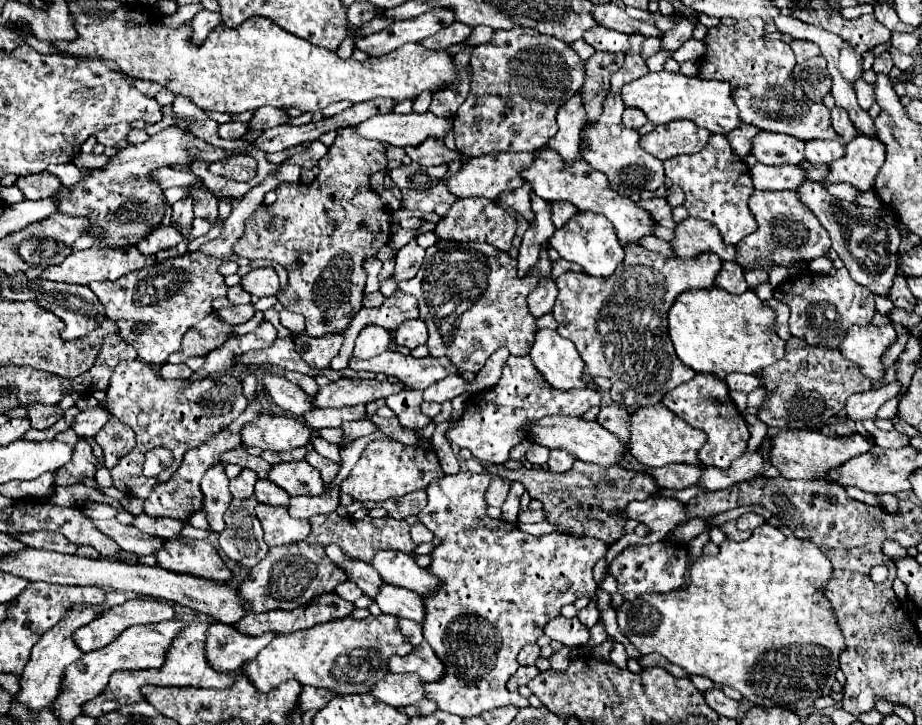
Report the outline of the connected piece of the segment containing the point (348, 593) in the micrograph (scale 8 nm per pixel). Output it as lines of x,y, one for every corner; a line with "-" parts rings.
341,582
341,584
335,586
333,592
335,592
337,596
349,600
349,602
355,602
359,596
363,596
363,592
361,592
361,590
357,588
357,584
353,584
353,582

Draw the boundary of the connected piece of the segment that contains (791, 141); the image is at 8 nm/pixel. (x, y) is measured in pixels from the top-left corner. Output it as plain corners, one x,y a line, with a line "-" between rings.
759,132
751,140
751,154
757,158
757,162
767,166
799,164
801,160
805,160
803,150
805,150
803,140
797,140
785,134

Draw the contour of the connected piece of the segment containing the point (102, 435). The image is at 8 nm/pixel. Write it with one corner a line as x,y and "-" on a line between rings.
111,416
109,422
97,432
95,442
103,448
105,468
111,470
113,466
117,466
119,458
123,458
129,450
133,450
135,434
129,426
121,424
115,416

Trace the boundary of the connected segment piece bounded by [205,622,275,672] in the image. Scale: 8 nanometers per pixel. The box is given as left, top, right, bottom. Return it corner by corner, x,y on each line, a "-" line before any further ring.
215,622
207,630
205,658
217,672
235,672
243,662
259,654
275,636
245,636
229,624

